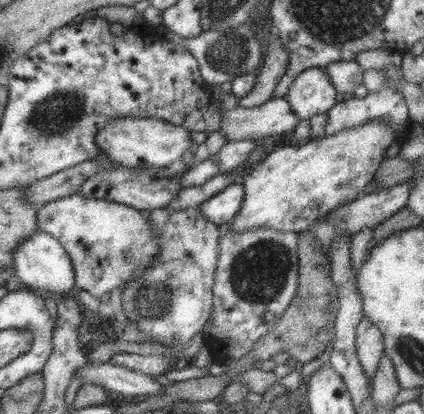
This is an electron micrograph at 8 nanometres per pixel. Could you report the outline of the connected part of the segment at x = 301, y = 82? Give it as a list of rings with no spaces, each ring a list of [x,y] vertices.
[[[310,67],[301,71],[293,78],[284,96],[291,105],[291,112],[299,120],[309,120],[329,111],[335,103],[335,97],[337,92],[322,67]]]

